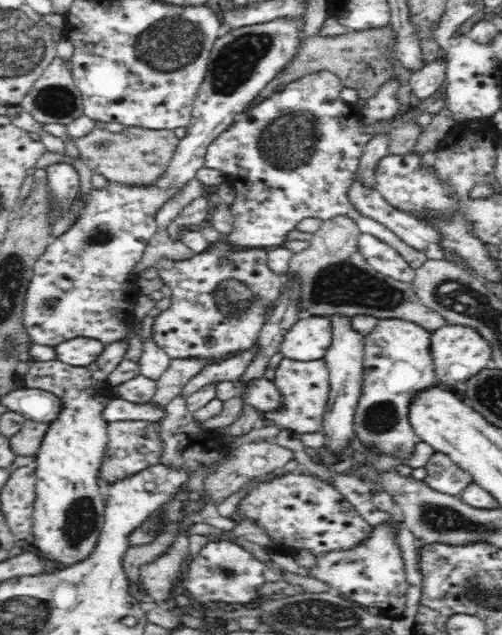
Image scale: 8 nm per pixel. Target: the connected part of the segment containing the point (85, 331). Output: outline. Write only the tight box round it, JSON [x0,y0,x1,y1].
[22,17,304,347]

